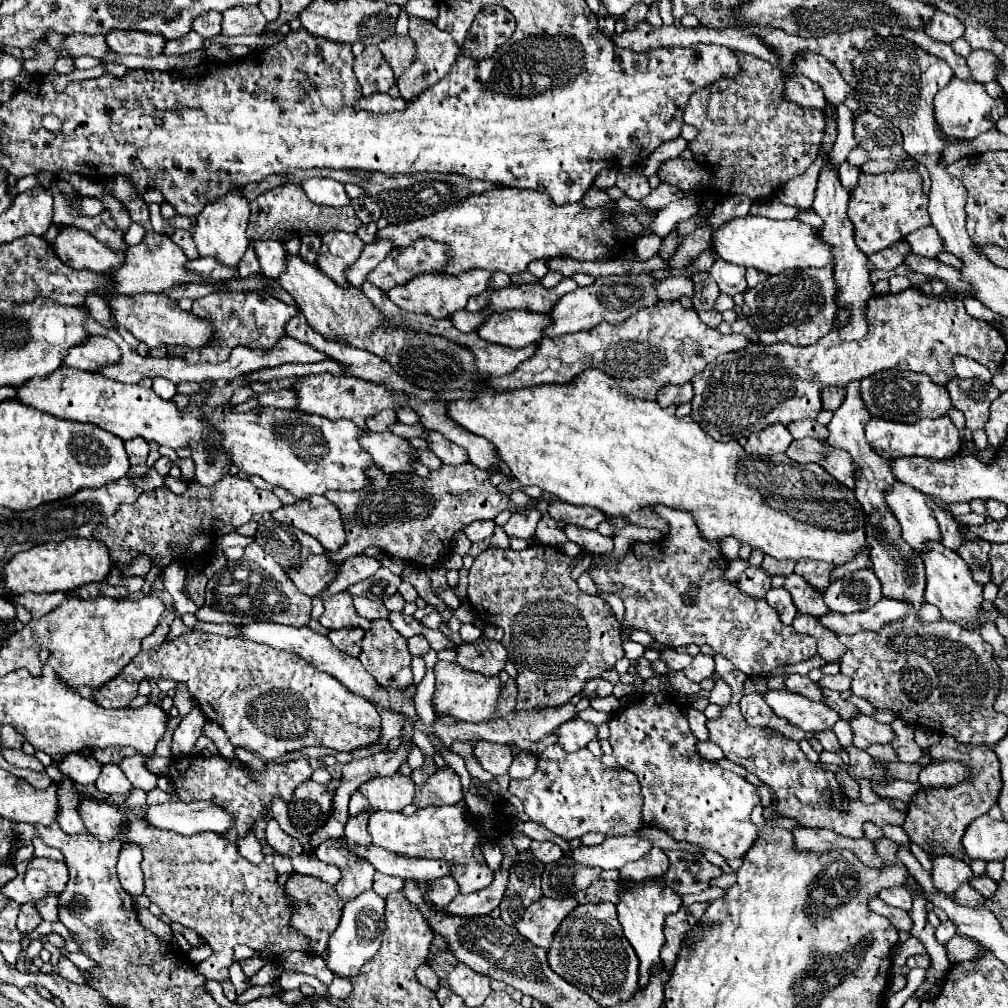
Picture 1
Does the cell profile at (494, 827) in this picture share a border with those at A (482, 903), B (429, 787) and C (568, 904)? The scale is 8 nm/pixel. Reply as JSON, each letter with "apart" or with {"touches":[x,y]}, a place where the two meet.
{"A":{"touches":[480,888]},"B":{"touches":[440,805]},"C":"apart"}

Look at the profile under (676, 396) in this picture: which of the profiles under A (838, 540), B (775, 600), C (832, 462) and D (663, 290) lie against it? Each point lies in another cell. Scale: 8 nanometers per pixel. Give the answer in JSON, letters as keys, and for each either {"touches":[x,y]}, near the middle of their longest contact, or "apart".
{"A":{"touches":[665,407]},"B":"apart","C":"apart","D":"apart"}

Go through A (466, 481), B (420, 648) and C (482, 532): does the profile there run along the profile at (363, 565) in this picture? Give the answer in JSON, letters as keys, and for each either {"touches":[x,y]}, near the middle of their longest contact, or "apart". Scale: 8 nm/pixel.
{"A":{"touches":[351,557]},"B":"apart","C":"apart"}

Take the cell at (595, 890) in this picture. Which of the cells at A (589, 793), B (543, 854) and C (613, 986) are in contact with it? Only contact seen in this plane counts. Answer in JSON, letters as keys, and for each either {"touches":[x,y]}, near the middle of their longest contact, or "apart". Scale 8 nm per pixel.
{"A":"apart","B":"apart","C":{"touches":[598,902]}}

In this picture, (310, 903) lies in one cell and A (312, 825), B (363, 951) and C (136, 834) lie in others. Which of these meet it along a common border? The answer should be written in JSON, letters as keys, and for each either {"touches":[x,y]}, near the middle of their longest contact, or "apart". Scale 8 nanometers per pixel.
{"A":"apart","B":{"touches":[337,925]},"C":{"touches":[293,925]}}

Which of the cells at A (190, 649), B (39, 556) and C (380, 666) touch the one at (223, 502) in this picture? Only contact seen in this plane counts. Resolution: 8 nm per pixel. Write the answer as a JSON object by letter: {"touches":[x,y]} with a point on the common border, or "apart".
{"A":"apart","B":{"touches":[107,548]},"C":"apart"}

